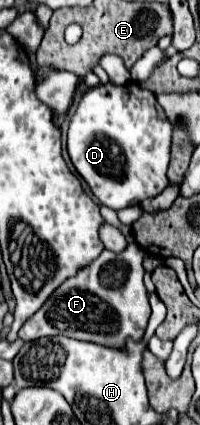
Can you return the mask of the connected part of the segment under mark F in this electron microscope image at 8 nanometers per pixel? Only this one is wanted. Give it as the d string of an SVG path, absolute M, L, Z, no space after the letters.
M126 247L122 253L104 249L90 265L68 277L58 291L20 327L18 337L34 341L50 335L66 335L82 341L102 343L106 347L122 347L126 337L140 339L150 317L148 291L144 287L144 251L142 247Z

